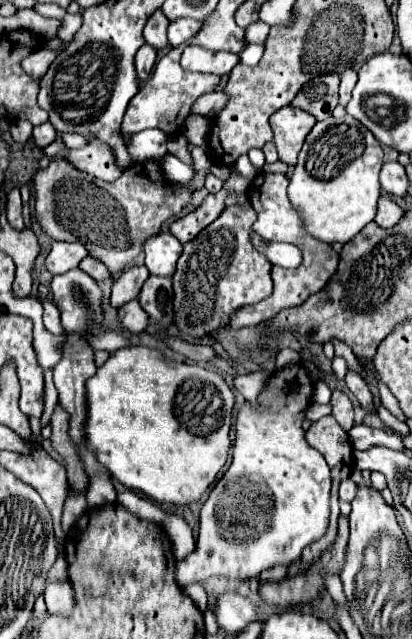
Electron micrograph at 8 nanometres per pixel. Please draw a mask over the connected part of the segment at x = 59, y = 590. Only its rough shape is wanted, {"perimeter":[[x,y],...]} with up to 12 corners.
{"perimeter":[[69,580],[47,584],[47,614],[71,614]]}

